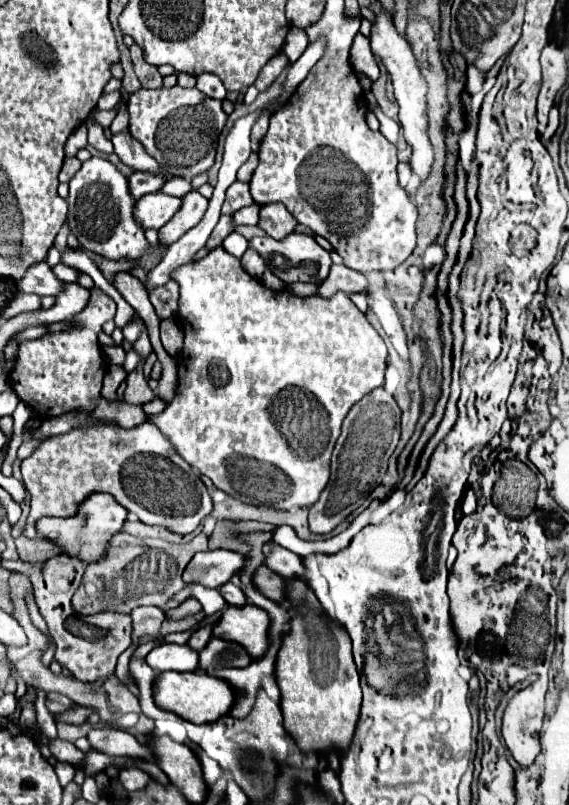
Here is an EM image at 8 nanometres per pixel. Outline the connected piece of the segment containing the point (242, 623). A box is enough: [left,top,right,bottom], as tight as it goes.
[212,604,268,658]

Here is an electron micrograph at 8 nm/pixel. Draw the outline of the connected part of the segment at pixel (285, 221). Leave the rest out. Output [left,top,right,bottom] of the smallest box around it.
[258,202,296,240]

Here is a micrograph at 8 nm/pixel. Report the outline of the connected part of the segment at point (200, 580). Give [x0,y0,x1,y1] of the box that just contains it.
[182,550,246,588]

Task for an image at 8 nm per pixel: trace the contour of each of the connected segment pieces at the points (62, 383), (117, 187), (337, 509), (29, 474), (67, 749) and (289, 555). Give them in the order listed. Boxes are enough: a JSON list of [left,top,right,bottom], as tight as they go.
[[8,290,116,420],[68,158,150,262],[310,386,402,534],[22,422,212,538],[50,738,84,766],[264,542,304,578]]

